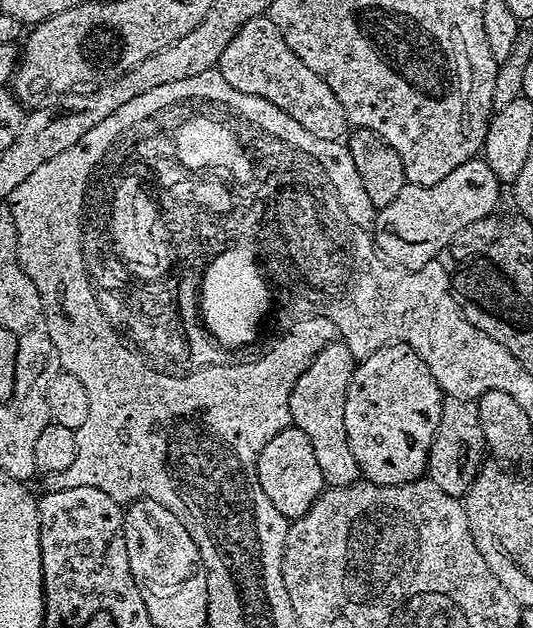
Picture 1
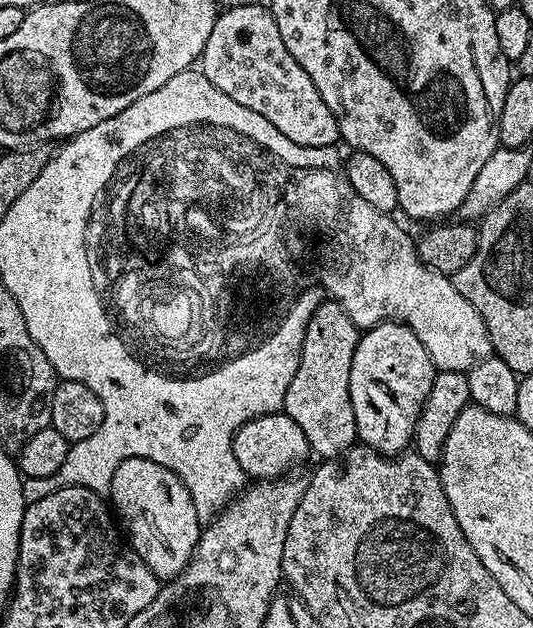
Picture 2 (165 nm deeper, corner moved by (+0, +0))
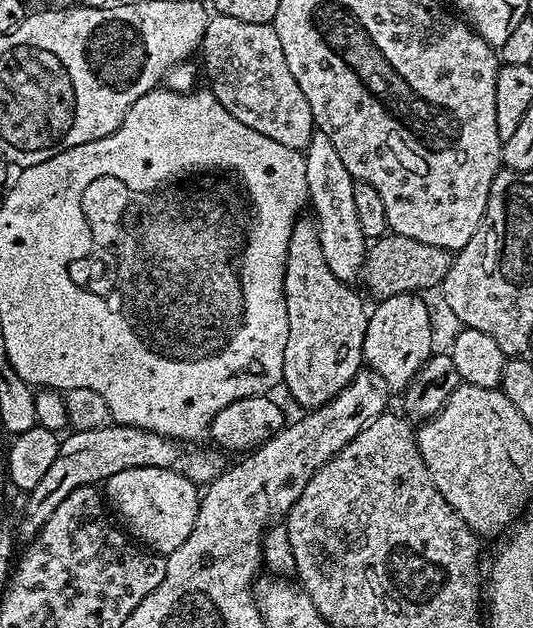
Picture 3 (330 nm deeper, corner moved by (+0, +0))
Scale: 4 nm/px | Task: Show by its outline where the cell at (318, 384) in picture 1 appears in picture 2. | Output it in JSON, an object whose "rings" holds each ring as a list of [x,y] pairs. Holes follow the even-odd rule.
{"rings":[[[328,298],[317,304],[320,305],[308,316],[300,365],[290,382],[290,390],[286,390],[282,410],[294,418],[298,426],[302,426],[302,434],[306,434],[306,442],[315,455],[317,452],[320,458],[339,458],[357,443],[354,406],[350,406],[350,362],[354,362],[354,350],[362,332],[354,326],[354,322],[350,322],[346,310],[342,310],[342,306],[335,300]]]}

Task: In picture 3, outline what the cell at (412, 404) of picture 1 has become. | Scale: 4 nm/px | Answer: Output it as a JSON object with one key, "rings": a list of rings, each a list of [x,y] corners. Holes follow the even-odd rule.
{"rings":[[[415,292],[394,294],[375,306],[377,308],[371,309],[366,326],[364,364],[380,377],[385,389],[402,390],[433,356],[429,311],[422,296]]]}

